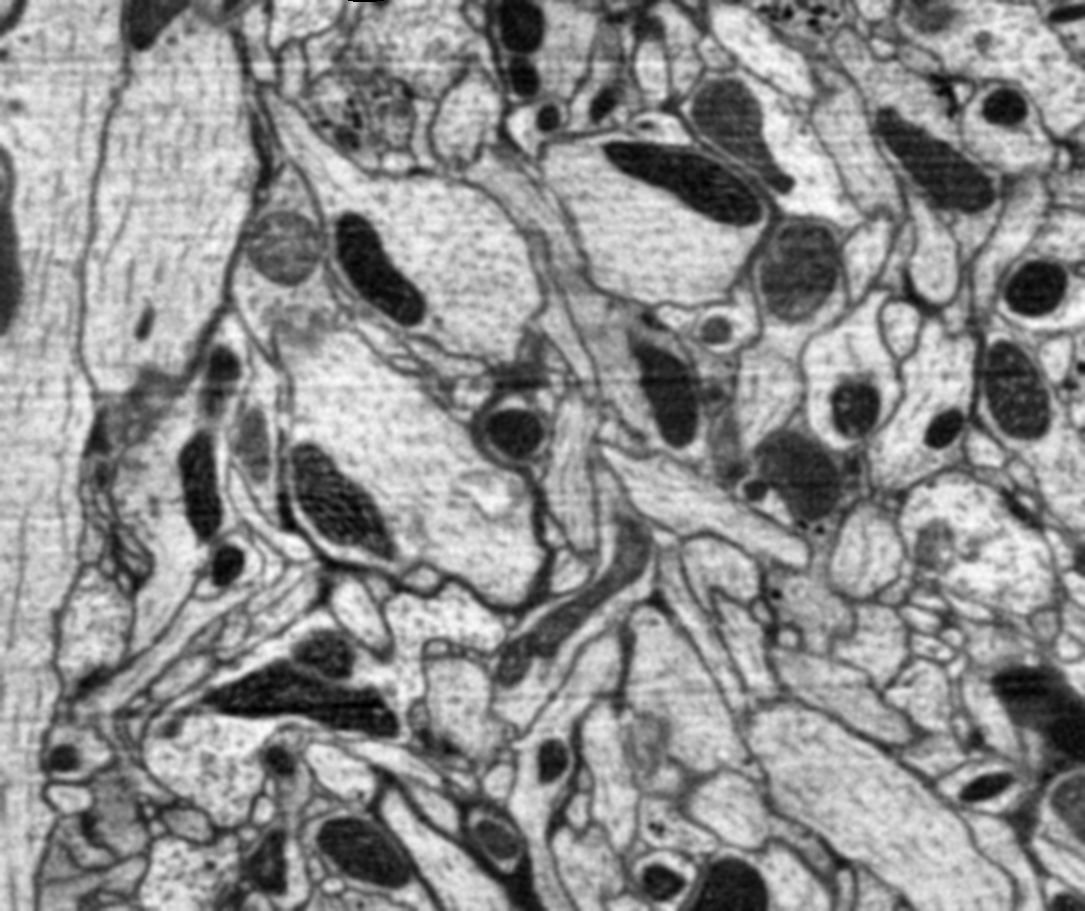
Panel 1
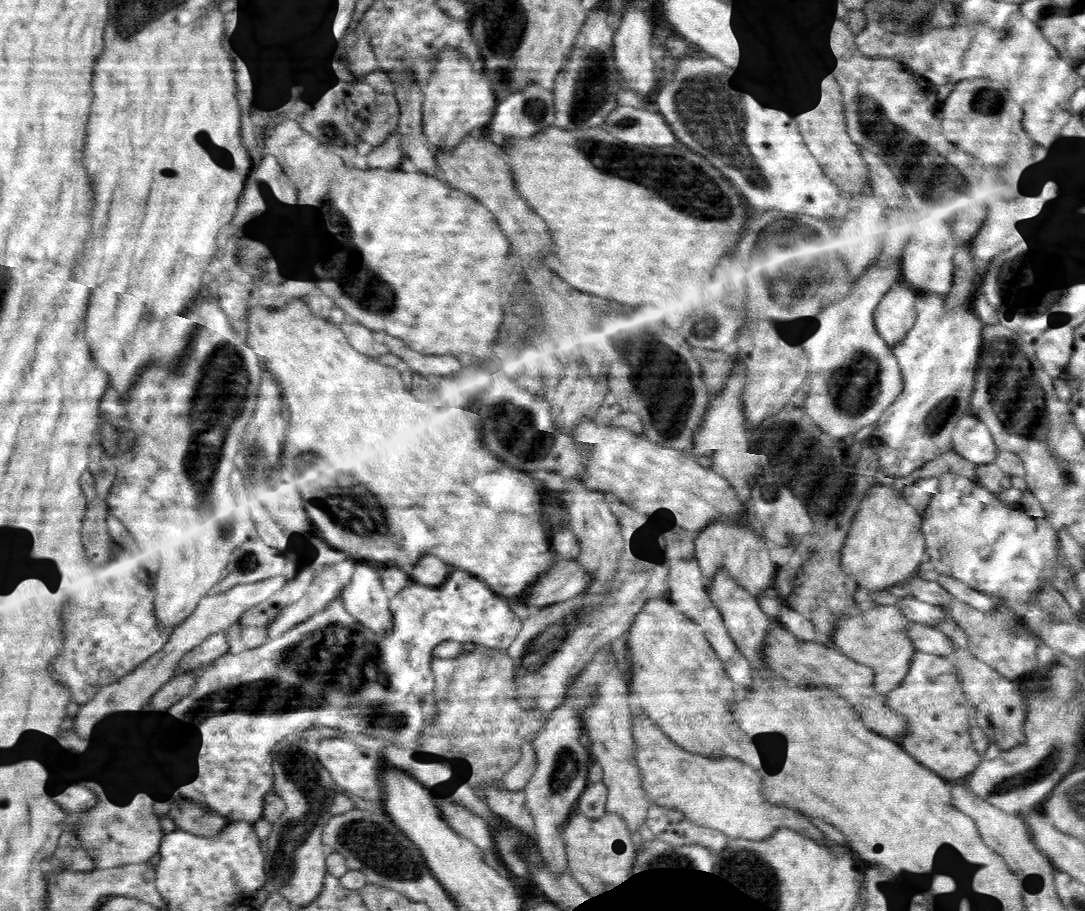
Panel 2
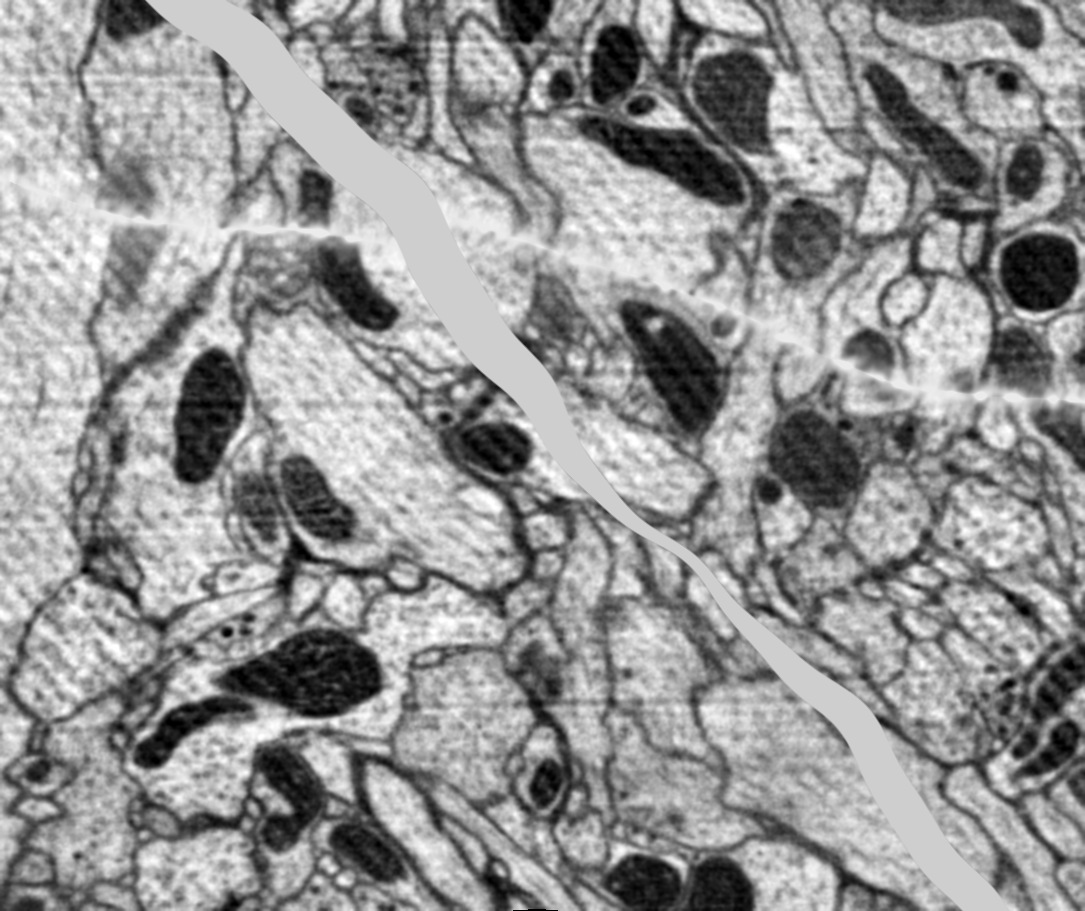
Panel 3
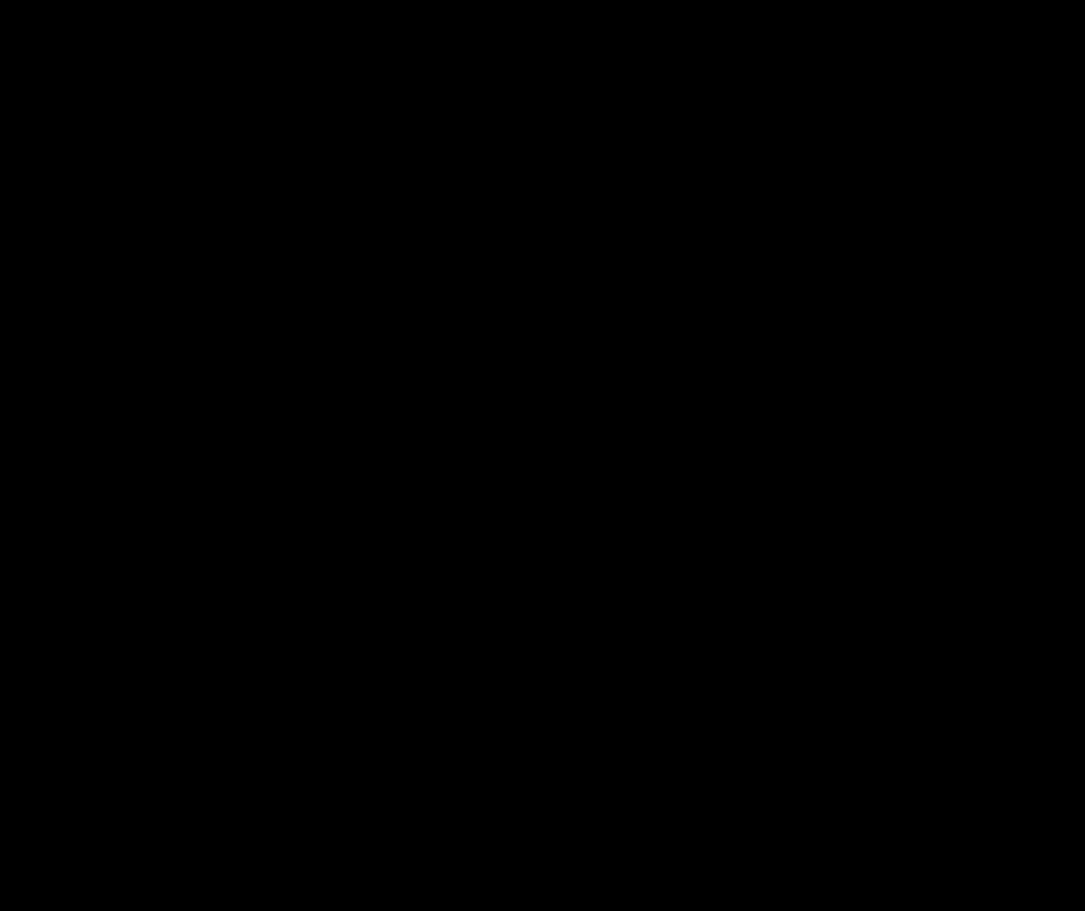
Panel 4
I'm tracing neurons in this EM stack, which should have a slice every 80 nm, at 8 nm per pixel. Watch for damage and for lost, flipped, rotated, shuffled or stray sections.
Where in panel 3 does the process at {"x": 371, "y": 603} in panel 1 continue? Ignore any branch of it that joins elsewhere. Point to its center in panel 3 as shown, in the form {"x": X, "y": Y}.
{"x": 346, "y": 603}

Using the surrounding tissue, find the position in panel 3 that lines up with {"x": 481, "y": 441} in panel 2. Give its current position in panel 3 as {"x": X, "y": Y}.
{"x": 459, "y": 456}

